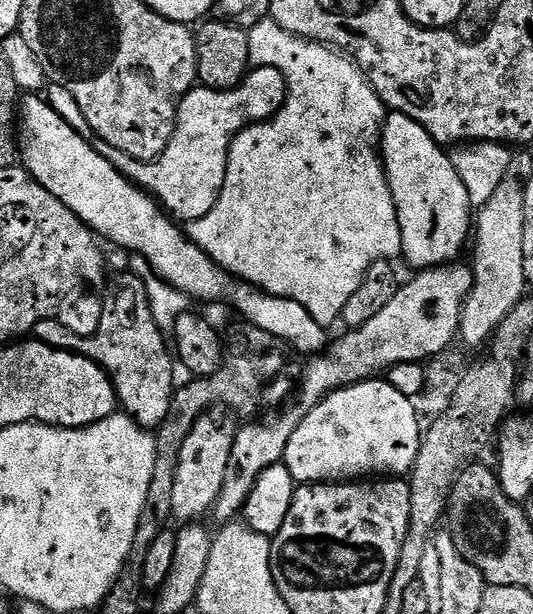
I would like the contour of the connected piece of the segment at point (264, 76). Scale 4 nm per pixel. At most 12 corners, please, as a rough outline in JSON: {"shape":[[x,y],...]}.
{"shape":[[284,76],[193,87],[154,161],[94,151],[177,222],[218,203],[232,140],[283,107]]}

